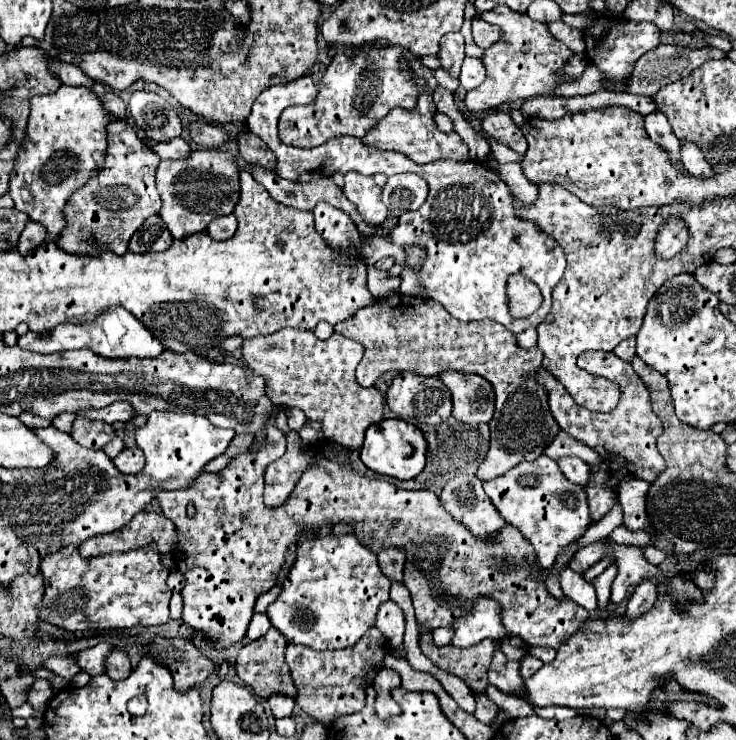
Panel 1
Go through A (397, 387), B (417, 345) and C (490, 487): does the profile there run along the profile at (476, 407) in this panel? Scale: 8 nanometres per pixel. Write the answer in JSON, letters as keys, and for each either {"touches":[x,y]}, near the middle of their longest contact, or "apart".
{"A":{"touches":[450,391]},"B":{"touches":[483,378]},"C":"apart"}

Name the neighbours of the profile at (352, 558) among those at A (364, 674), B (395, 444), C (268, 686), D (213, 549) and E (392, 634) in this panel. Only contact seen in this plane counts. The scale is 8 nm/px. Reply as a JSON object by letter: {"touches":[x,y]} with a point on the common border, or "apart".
{"A":{"touches":[331,649]},"B":"apart","C":{"touches":[281,633]},"D":{"touches":[363,544]},"E":{"touches":[378,610]}}

